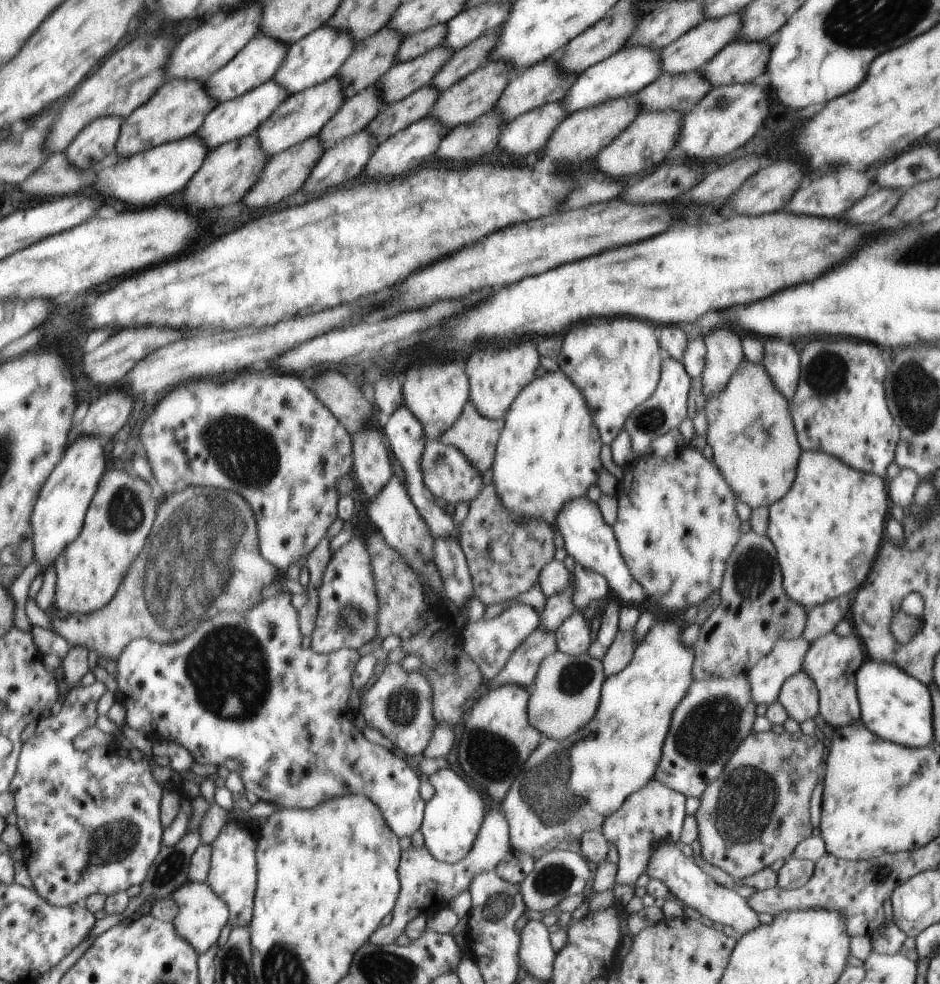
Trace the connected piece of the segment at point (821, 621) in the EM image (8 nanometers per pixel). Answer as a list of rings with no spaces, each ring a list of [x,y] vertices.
[[[844,595],[807,611],[807,621],[802,636],[811,644],[817,638],[834,631],[843,618],[849,617],[850,598]]]

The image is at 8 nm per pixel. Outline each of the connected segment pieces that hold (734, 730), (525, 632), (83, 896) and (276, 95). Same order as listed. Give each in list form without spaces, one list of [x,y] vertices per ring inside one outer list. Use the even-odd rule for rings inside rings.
[[[747,674],[694,681],[686,696],[674,709],[671,725],[662,745],[661,759],[653,778],[663,782],[668,788],[681,792],[685,797],[695,796],[700,799],[708,785],[722,774],[724,765],[738,745],[752,734],[752,724],[756,720],[756,706],[751,697]]]
[[[515,601],[490,620],[468,622],[460,634],[465,653],[478,665],[484,681],[490,681],[508,662],[512,653],[540,626],[539,614],[531,606]]]
[[[102,681],[73,688],[56,716],[50,715],[37,722],[32,736],[25,740],[17,776],[10,785],[22,838],[20,846],[33,887],[43,899],[57,907],[85,902],[96,893],[108,896],[125,892],[134,884],[140,886],[163,842],[160,826],[162,788],[154,780],[150,763],[144,758],[132,762],[128,756],[110,756],[106,747],[91,747],[85,751],[74,748],[74,736],[96,722],[96,704],[106,691]]]
[[[270,79],[268,82],[245,92],[242,96],[218,103],[194,135],[198,135],[211,151],[221,144],[256,133],[256,130],[273,115],[278,106],[289,96],[289,92],[283,86],[277,85],[274,79]]]

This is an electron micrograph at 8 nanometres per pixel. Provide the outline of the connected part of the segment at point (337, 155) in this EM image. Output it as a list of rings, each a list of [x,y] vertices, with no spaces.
[[[366,128],[328,146],[306,179],[304,192],[308,188],[308,194],[318,194],[361,176],[378,145]]]

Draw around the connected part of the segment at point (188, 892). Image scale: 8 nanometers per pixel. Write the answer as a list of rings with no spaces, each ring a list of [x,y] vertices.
[[[186,882],[170,896],[179,908],[173,925],[183,939],[186,939],[200,956],[216,946],[222,928],[229,922],[228,904],[213,890],[208,882]]]

